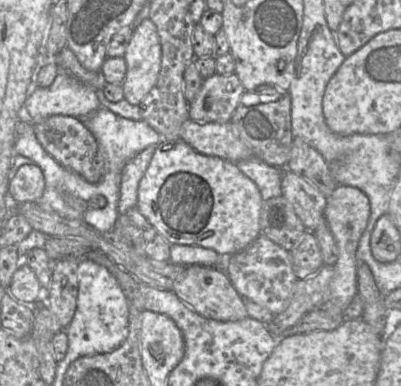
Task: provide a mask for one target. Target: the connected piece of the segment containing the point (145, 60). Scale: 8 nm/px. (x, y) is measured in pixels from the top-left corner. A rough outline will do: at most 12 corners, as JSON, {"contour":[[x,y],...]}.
{"contour":[[150,18],[134,29],[123,58],[124,99],[139,105],[161,68]]}

